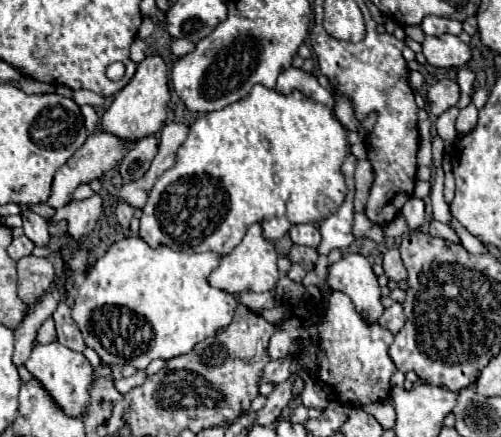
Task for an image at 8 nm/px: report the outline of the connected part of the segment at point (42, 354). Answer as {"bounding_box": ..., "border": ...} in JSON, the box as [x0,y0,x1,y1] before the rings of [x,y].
{"bounding_box":[25,343,91,419],"border":[[[47,343],[47,345],[35,345],[31,351],[31,357],[25,363],[31,377],[35,377],[47,393],[51,393],[51,399],[67,413],[69,417],[81,419],[83,413],[87,413],[87,401],[91,401],[89,385],[91,385],[91,363],[83,357],[83,353],[71,351],[61,343]]]}

